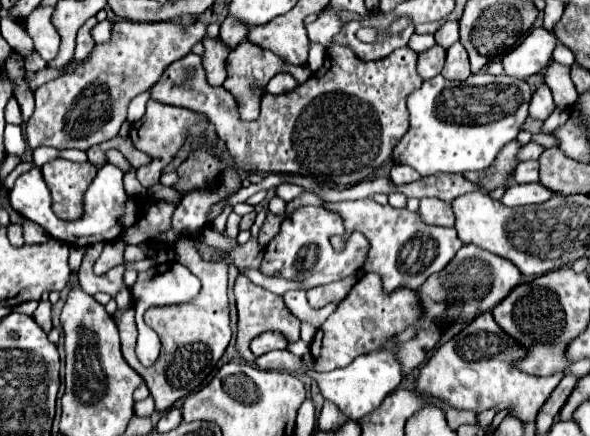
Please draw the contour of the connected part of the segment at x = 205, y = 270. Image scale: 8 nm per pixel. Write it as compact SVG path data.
M183 238L175 246L177 262L193 270L193 274L201 280L201 292L199 296L189 304L179 306L165 306L165 308L151 308L147 312L147 324L159 334L161 338L161 354L157 362L149 368L141 366L135 356L135 336L131 326L131 310L115 312L115 322L121 336L121 350L127 364L139 372L155 400L155 408L159 412L167 412L179 398L185 398L187 394L195 392L203 380L213 372L215 364L223 356L229 340L231 340L231 328L229 328L229 302L227 302L227 262L205 262L201 260L199 252L195 250L193 238Z

